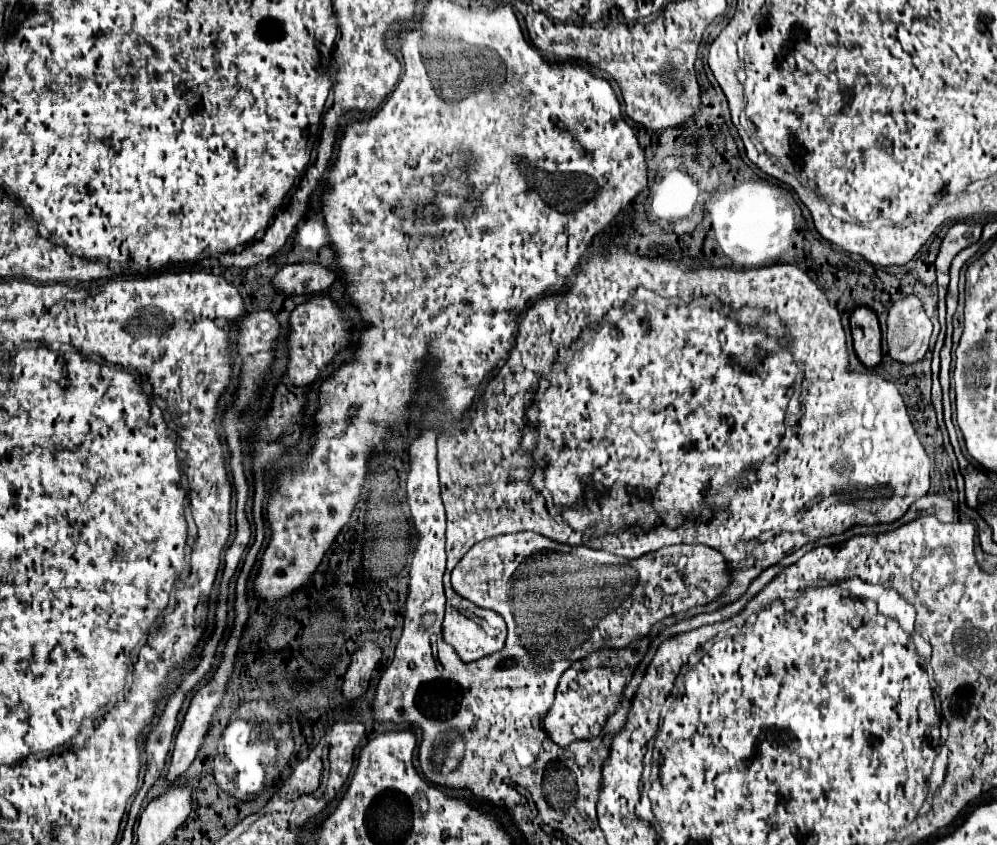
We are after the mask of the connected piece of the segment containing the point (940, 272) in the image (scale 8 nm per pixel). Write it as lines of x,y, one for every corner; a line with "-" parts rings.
953,224
949,232
945,234
941,242
941,250
935,260
937,268
937,286
939,286
939,300
945,300
947,296
947,284
949,284
949,266
951,260
967,246
975,244
981,236
981,224

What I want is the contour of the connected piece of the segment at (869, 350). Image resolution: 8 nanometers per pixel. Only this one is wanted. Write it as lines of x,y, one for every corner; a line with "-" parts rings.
857,306
849,318
855,354
865,366
873,368
881,362
881,330
877,314
867,306

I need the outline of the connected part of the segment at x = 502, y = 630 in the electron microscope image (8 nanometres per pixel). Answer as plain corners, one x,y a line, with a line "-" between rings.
449,576
445,578
445,584
447,584
445,586
447,608
445,608
445,618
443,618
443,638
445,638
445,642
449,642
449,646
453,646
453,650
459,654
459,658
467,664
501,650
505,646
505,638
507,638
507,626
505,626
503,618
493,610
485,610
485,608
475,606
469,600
463,600
451,588

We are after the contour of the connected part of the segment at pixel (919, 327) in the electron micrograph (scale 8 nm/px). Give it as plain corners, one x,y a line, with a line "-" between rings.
909,294
893,302
887,318
889,356
903,364
921,360
929,348
931,320
917,296

